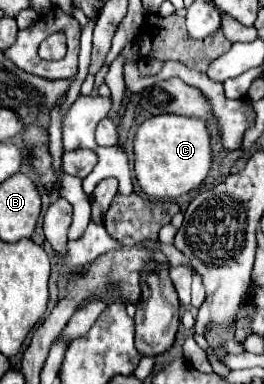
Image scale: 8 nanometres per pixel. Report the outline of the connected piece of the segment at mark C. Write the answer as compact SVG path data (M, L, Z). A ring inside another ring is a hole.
M157 115L143 121L137 129L133 151L137 183L151 199L175 199L197 189L211 167L211 139L205 121L195 117Z

